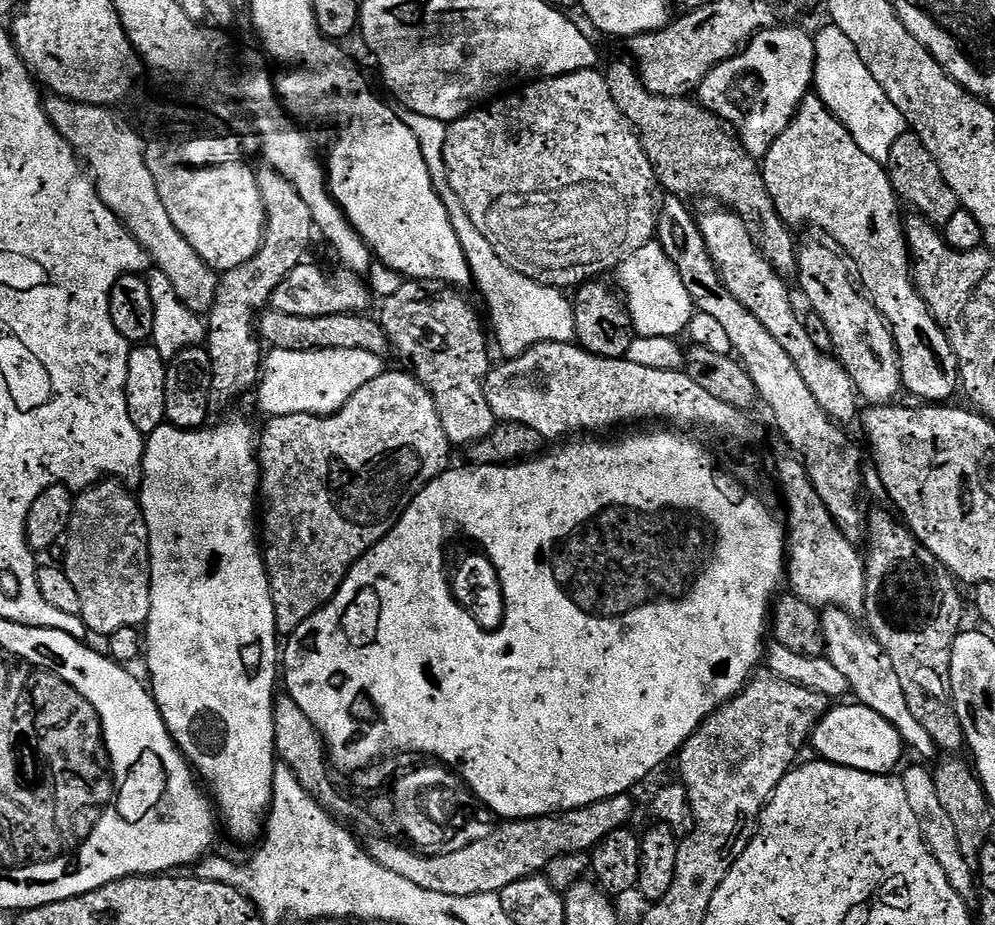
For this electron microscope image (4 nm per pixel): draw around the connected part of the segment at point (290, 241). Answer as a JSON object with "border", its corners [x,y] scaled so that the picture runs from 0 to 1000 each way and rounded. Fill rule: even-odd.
{"border":[[[261,179],[256,183],[259,205],[263,210],[263,223],[267,231],[265,241],[265,264],[243,288],[235,292],[224,295],[220,299],[217,309],[217,326],[213,331],[213,336],[207,342],[207,377],[210,387],[213,388],[214,419],[211,422],[210,435],[214,446],[225,445],[240,428],[245,428],[258,418],[261,399],[263,397],[263,369],[259,362],[258,346],[259,339],[270,332],[275,314],[279,314],[283,301],[291,296],[299,286],[307,284],[310,267],[314,264],[314,251],[316,255],[316,243],[312,223],[304,218],[304,210],[291,201],[291,197],[284,195],[278,186],[268,179]]]}

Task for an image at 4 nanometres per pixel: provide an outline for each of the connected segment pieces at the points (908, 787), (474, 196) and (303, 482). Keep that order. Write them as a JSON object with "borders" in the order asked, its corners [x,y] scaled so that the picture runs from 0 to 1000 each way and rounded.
{"borders":[[[[930,827],[915,829],[906,838],[906,843],[911,855],[911,863],[914,864],[915,876],[919,879],[919,884],[924,889],[924,895],[927,897],[929,909],[936,922],[939,923],[940,931],[947,937],[951,944],[951,949],[955,952],[955,958],[971,975],[977,974],[980,964],[983,964],[981,955],[980,937],[978,933],[970,928],[967,919],[964,918],[963,902],[960,901],[959,889],[953,882],[952,877],[948,875],[947,867],[944,866],[943,854],[940,853],[937,835]]],[[[588,76],[574,78],[568,82],[539,84],[515,98],[450,134],[446,159],[450,199],[456,205],[456,210],[460,210],[460,218],[464,218],[468,231],[472,231],[472,240],[480,244],[480,253],[484,253],[484,257],[488,257],[488,262],[496,266],[501,279],[505,279],[509,288],[534,296],[537,305],[549,307],[552,311],[575,314],[596,301],[606,299],[603,297],[613,293],[614,290],[615,293],[622,291],[623,282],[627,278],[641,271],[645,266],[656,263],[661,241],[659,185],[655,182],[653,171],[649,171],[649,162],[645,158],[643,146],[636,138],[635,133],[627,126],[625,119],[617,115],[617,106],[613,106],[611,83],[606,77]]],[[[383,402],[376,413],[368,413],[348,439],[344,439],[341,445],[332,450],[313,450],[312,448],[291,448],[290,450],[274,450],[266,453],[265,464],[259,467],[259,501],[261,504],[261,530],[260,539],[263,542],[263,596],[265,610],[269,614],[269,628],[271,629],[271,642],[275,646],[275,664],[277,665],[277,681],[282,689],[288,690],[308,672],[326,654],[331,653],[336,642],[344,634],[344,629],[350,623],[358,608],[369,599],[372,594],[388,577],[392,577],[394,570],[404,560],[404,556],[416,543],[416,538],[433,519],[450,509],[450,488],[452,481],[448,474],[448,465],[444,465],[444,452],[440,452],[440,439],[436,439],[436,430],[424,417],[417,406],[406,402]]]]}

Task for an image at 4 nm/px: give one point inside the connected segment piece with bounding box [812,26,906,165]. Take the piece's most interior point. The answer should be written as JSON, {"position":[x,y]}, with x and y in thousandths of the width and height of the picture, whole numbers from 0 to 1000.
{"position":[845,88]}

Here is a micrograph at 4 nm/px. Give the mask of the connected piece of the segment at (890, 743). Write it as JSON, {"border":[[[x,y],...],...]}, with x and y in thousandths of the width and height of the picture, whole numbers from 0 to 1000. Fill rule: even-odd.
{"border":[[[855,759],[845,765],[833,764],[832,770],[816,788],[814,797],[815,808],[820,808],[819,816],[823,821],[831,822],[834,826],[850,828],[858,832],[866,832],[874,837],[891,839],[902,834],[905,821],[911,814],[909,799],[878,768],[874,768],[866,760]]]}

